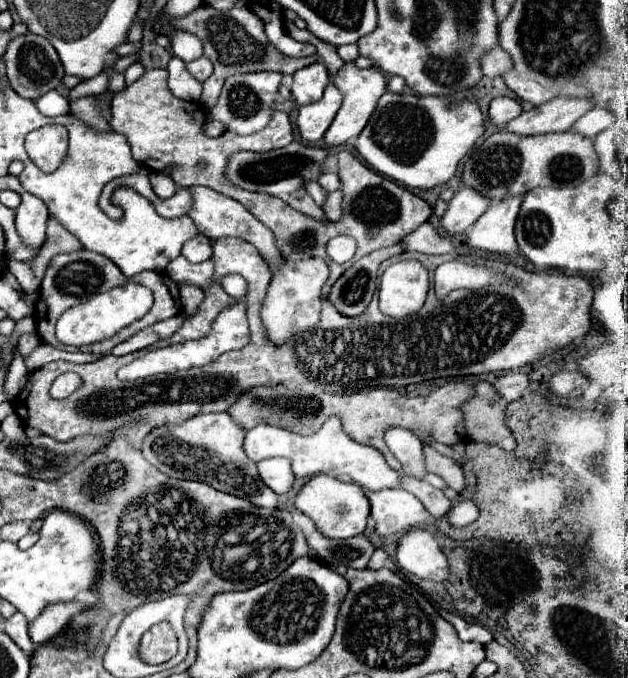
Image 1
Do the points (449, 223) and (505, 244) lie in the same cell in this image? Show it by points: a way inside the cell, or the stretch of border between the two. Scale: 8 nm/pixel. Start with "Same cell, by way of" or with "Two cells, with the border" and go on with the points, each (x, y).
Two cells, with the border (463, 236), (488, 210), (491, 202)

